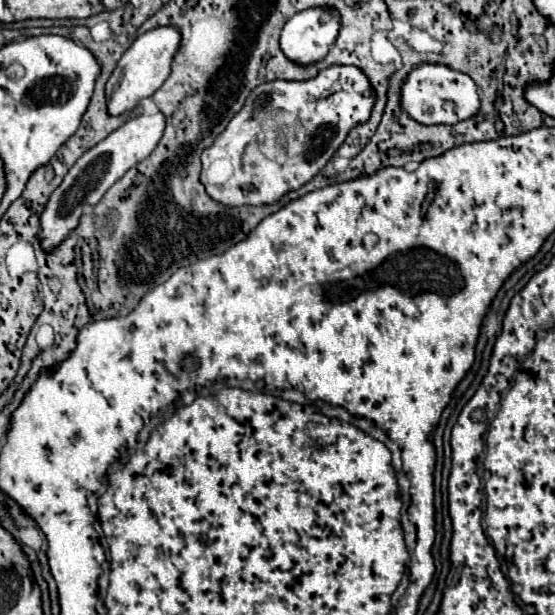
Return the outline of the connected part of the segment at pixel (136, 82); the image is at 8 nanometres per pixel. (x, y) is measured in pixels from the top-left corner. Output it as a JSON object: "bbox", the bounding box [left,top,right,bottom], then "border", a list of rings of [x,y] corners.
{"bbox":[105,26,181,116],"border":[[[157,26],[141,36],[135,38],[135,42],[127,48],[123,58],[119,60],[115,72],[111,74],[105,94],[107,94],[107,108],[109,114],[117,116],[131,108],[135,108],[143,98],[149,98],[159,86],[167,80],[171,72],[171,60],[177,54],[181,44],[181,34],[173,26]]]}

